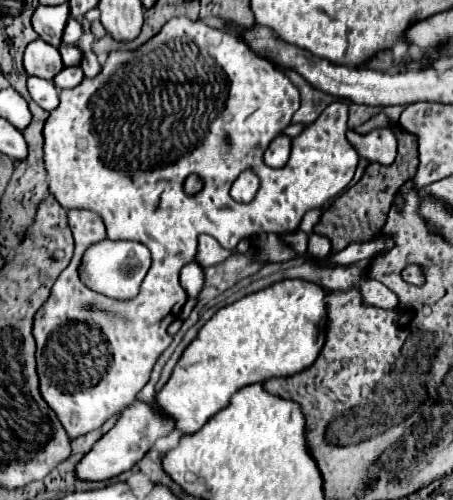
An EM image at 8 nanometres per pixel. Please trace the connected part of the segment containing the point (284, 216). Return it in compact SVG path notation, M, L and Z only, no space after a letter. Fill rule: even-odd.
M171 18L157 36L153 36L149 40L149 44L143 44L139 50L135 52L111 52L107 62L103 64L99 76L95 76L93 80L85 78L79 86L71 88L71 90L61 90L59 94L61 104L57 106L57 110L51 112L49 120L45 122L45 148L47 148L47 156L45 156L45 168L49 174L49 192L57 198L57 202L65 208L75 208L73 212L67 212L69 216L69 228L73 232L75 238L75 252L73 252L73 260L70 261L68 267L61 272L61 276L57 278L57 282L53 284L51 296L49 300L43 304L43 308L39 308L37 318L35 318L35 326L33 326L33 334L37 340L37 372L39 372L39 380L41 380L41 394L45 396L45 402L55 410L57 418L61 420L63 428L67 430L69 438L77 438L83 436L95 428L99 428L107 418L119 414L123 408L127 408L135 398L137 392L149 382L151 370L157 362L157 358L161 356L161 352L173 342L173 336L167 332L169 324L173 320L179 318L183 304L187 302L187 294L179 284L179 270L193 262L197 253L197 244L199 234L211 234L223 248L233 250L237 246L237 242L241 238L253 238L259 234L287 234L287 232L295 232L295 228L299 226L301 218L305 216L305 212L313 210L313 208L323 208L329 200L333 200L351 180L357 168L357 156L355 150L349 146L347 140L347 104L331 104L327 108L327 116L321 116L319 120L315 120L313 124L309 124L299 136L293 138L293 148L291 148L291 158L283 168L267 168L267 164L263 162L263 152L267 150L269 142L273 140L273 136L277 136L277 130L285 130L287 124L291 122L293 112L299 108L299 92L297 88L291 84L291 80L279 72L269 60L257 56L245 42L241 42L239 38L235 38L233 34L227 34L223 30L211 28L201 20L189 20L189 18ZM245 170L253 170L259 176L259 190L255 194L255 198L249 204L241 204L235 202L229 196L229 188L236 180L237 176ZM189 174L197 174L203 180L203 188L197 194L187 194L183 188L183 182ZM105 236L109 236L111 240L137 240L141 244L145 244L151 252L153 264L141 284L141 292L137 298L123 302L123 300L113 300L107 296L101 296L89 289L79 277L79 264L81 264L81 256L87 250L87 246L91 246L93 242L103 240Z

